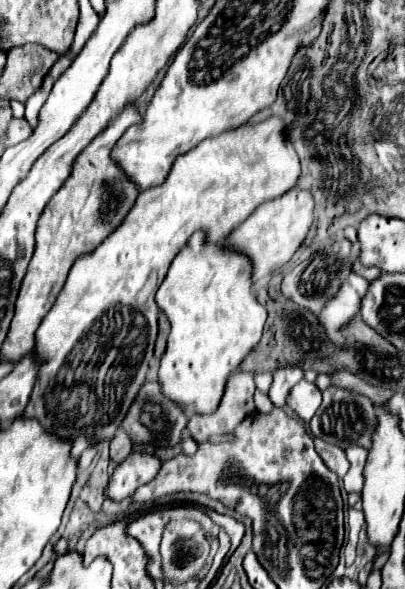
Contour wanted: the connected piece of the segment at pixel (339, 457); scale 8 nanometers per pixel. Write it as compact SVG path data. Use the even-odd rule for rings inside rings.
M314 438L314 444L316 444L316 452L324 460L324 464L342 478L350 468L346 452L342 448L338 448L338 446L332 446L332 444L324 442L322 438Z

